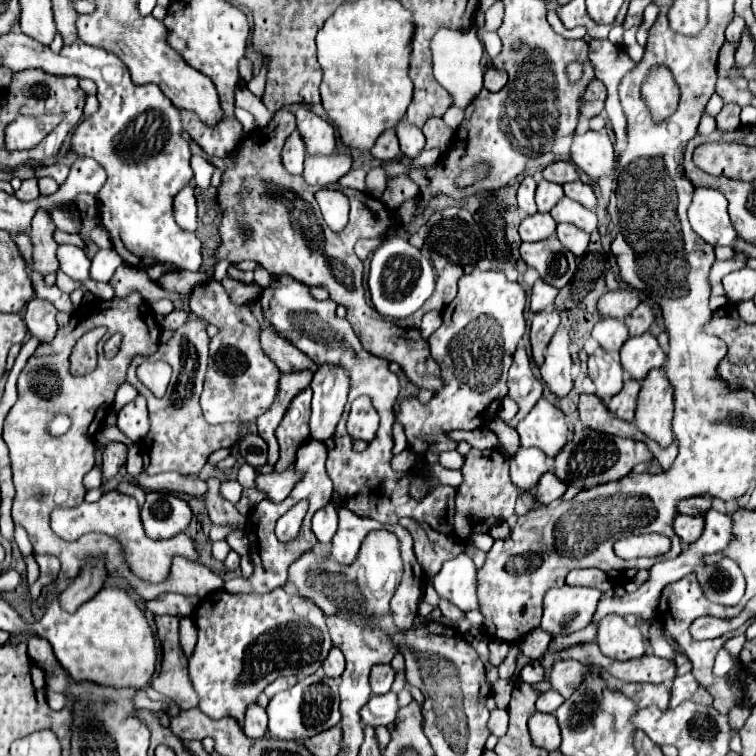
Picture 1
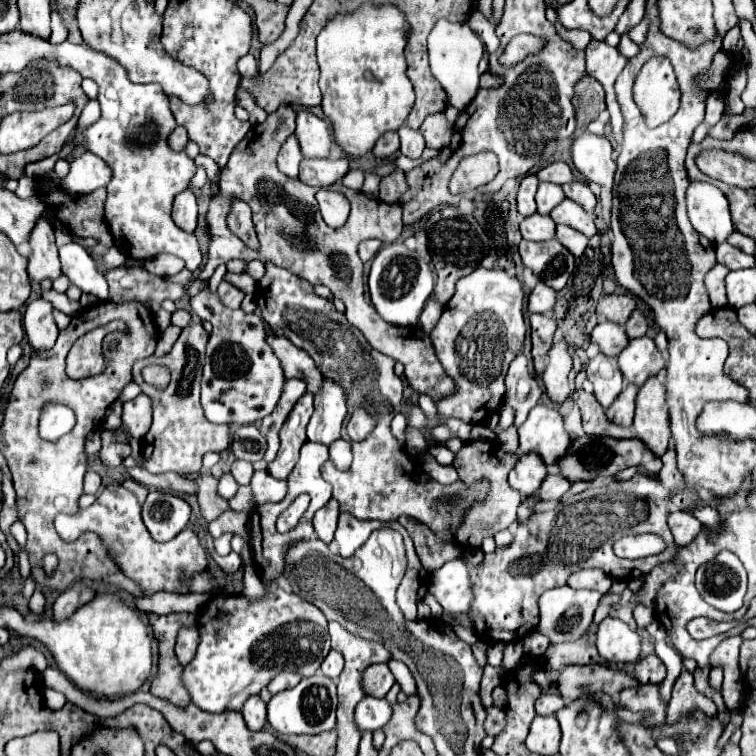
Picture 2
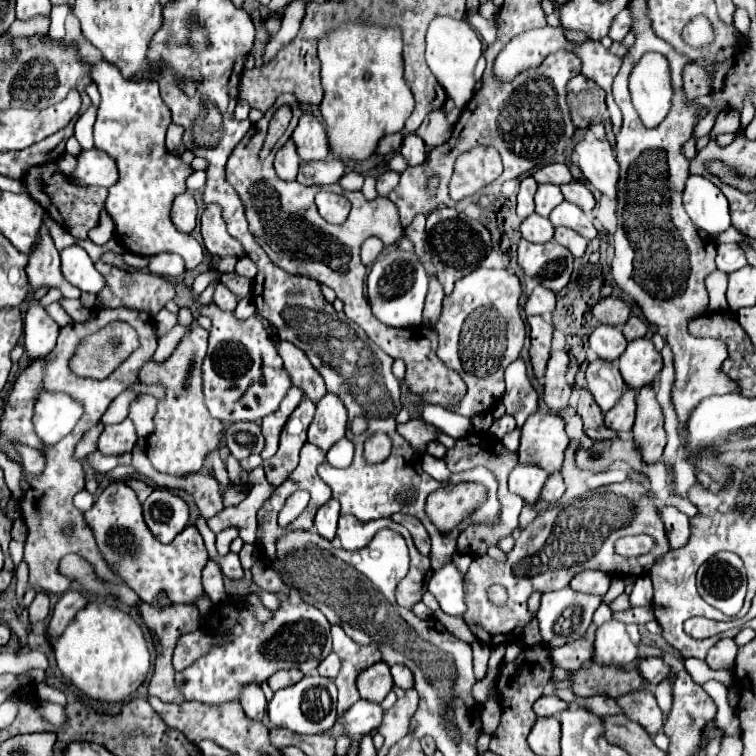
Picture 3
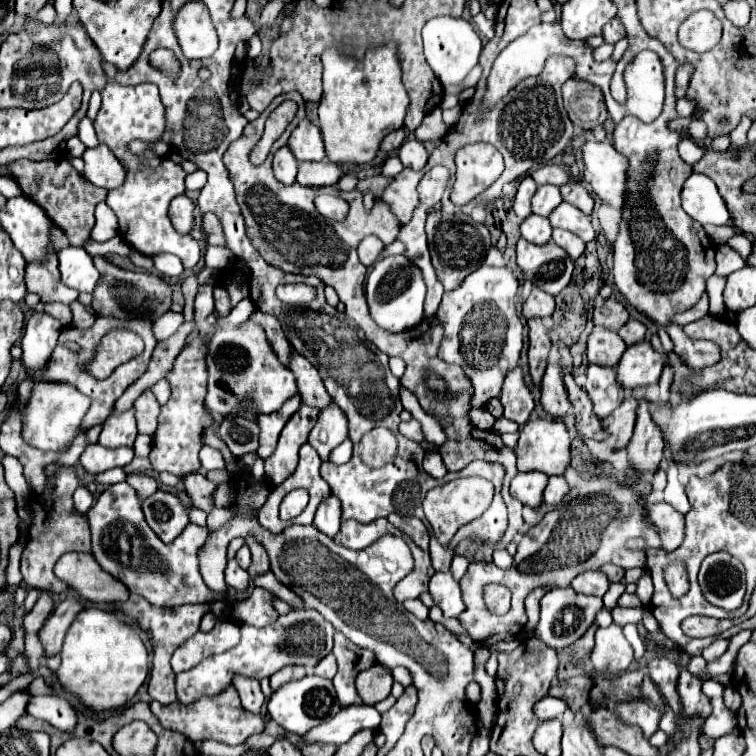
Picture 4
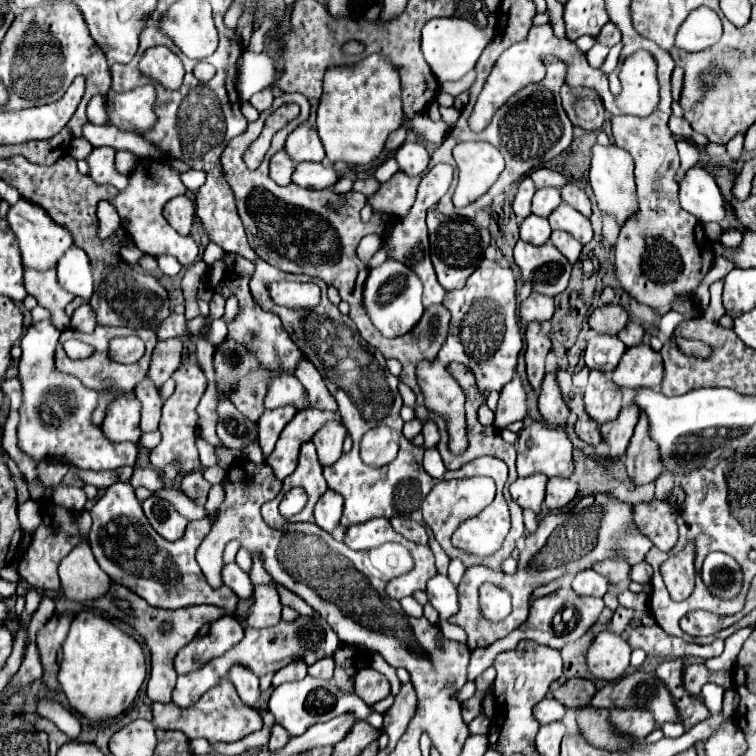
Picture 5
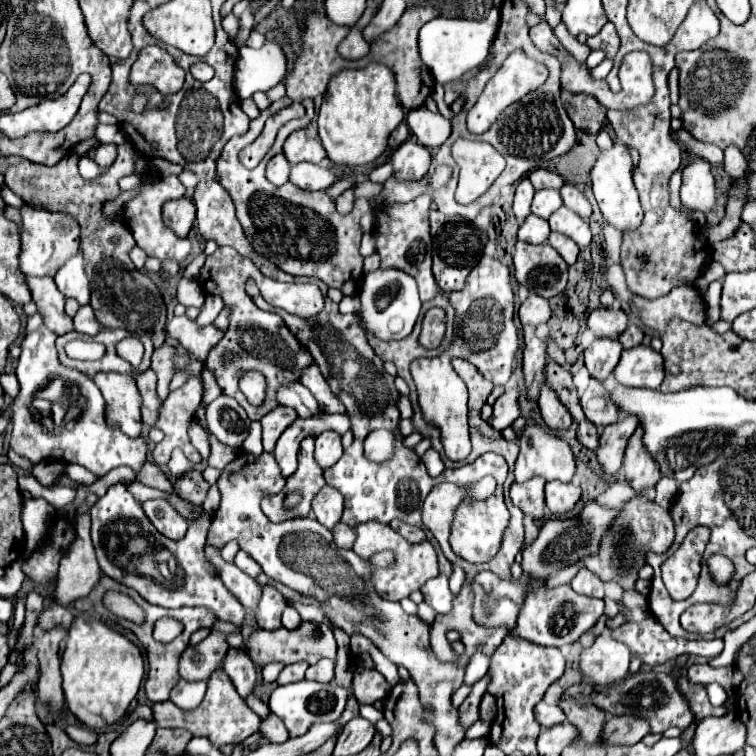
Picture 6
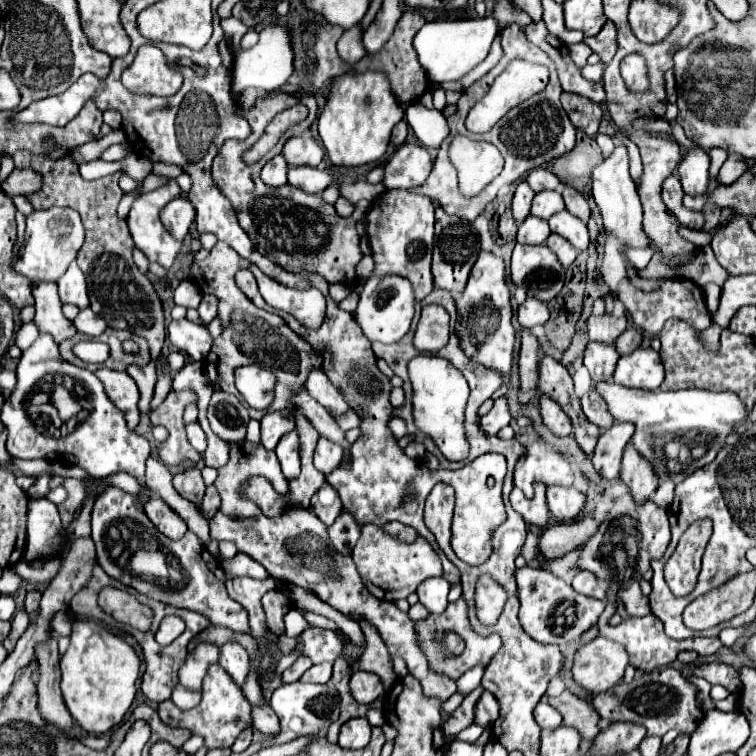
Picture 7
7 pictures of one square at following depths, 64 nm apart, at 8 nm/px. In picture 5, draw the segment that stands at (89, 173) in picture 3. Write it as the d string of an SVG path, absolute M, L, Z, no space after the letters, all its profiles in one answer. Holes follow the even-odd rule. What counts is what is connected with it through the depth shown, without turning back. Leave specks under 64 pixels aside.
M106 146L94 148L86 158L90 164L90 178L98 184L112 184L118 190L124 190L128 186L128 176L118 174L114 170L114 156L116 156L114 148L110 150Z

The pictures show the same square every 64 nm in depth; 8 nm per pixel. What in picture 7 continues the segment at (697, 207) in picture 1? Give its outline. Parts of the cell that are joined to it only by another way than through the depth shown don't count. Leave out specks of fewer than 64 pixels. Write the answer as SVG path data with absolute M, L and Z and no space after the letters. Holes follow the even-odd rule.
M690 148L686 152L682 162L678 164L678 178L686 194L696 196L706 192L708 168L710 168L710 156L704 148Z

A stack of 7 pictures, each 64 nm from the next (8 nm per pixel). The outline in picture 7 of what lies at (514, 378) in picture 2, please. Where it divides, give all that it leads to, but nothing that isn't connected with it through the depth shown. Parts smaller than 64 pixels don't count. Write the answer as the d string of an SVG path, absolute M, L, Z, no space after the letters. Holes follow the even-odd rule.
M500 398L496 400L494 408L480 418L478 426L486 432L486 434L496 434L500 428L504 428L508 422L512 420L512 414L508 412L508 404L506 404L506 398Z

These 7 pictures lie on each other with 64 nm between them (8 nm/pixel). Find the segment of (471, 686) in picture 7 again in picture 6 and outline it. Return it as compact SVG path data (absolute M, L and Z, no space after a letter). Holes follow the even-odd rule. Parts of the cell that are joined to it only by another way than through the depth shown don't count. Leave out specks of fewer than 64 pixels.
M476 654L472 658L472 664L468 664L466 674L464 674L464 684L466 686L474 686L486 672L488 672L488 664L490 664L490 656L480 656Z

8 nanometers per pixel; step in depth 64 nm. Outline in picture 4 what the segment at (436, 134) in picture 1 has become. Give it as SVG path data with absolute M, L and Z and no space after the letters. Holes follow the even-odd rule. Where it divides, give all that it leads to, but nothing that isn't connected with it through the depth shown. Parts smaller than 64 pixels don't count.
M436 106L436 108L432 108L432 110L424 116L422 124L415 130L415 137L418 138L418 140L422 140L422 142L432 140L432 142L439 143L442 140L442 136L447 134L448 131L449 127L442 122L440 106Z

